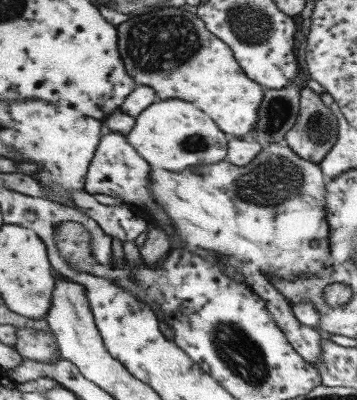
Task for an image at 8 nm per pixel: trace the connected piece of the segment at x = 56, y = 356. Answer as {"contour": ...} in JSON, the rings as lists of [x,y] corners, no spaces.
{"contour":[[[17,327],[16,351],[23,357],[48,364],[62,360],[53,334],[35,327]]]}

